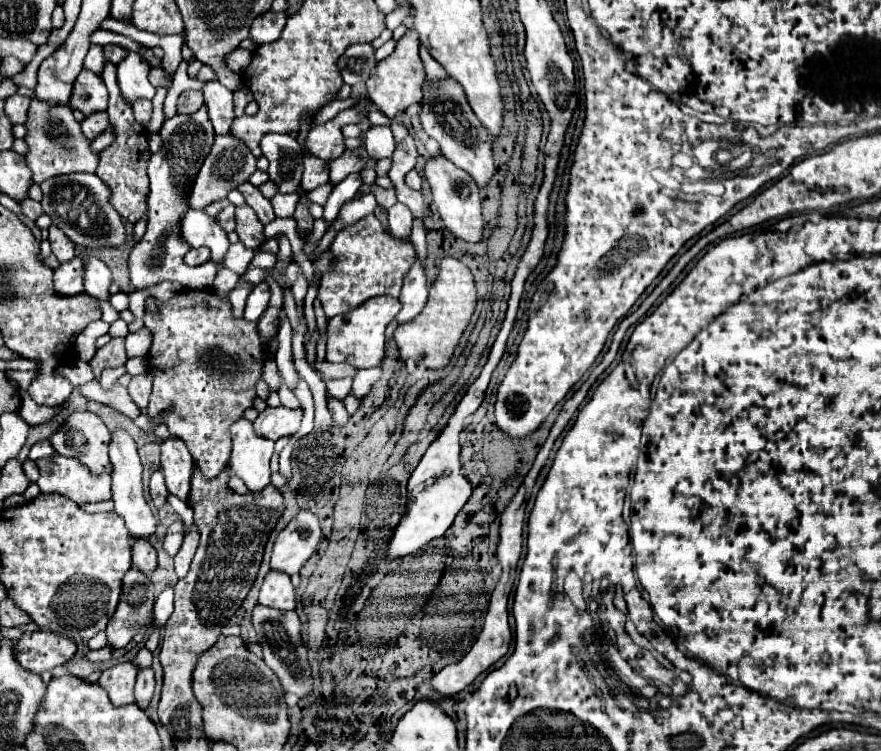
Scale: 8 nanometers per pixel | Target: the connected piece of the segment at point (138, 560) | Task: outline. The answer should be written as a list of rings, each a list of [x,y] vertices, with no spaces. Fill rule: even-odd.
[[[148,540],[146,542],[134,542],[134,546],[132,546],[132,566],[138,568],[144,574],[150,574],[150,572],[156,570],[156,566],[158,566],[156,550]]]

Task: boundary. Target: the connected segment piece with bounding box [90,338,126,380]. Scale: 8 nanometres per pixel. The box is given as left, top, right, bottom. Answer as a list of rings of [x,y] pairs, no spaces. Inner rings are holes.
[[[112,338],[106,346],[98,348],[94,358],[90,360],[90,368],[96,376],[96,380],[100,378],[102,370],[106,368],[116,368],[122,366],[126,362],[126,352],[124,352],[124,338]]]

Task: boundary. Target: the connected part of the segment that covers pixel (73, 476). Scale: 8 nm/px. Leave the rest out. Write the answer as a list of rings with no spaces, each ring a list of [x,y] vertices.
[[[54,454],[52,458],[38,460],[40,478],[38,486],[42,492],[52,494],[58,492],[76,504],[86,502],[102,502],[110,500],[110,476],[94,478],[86,466],[80,466],[80,462],[74,462],[72,458]]]

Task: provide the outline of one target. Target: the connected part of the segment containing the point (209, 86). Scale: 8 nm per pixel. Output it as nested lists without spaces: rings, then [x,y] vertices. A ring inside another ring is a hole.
[[[214,80],[214,82],[206,82],[202,92],[204,92],[206,108],[208,108],[208,114],[214,124],[216,134],[228,134],[230,126],[236,118],[232,90],[224,88],[218,80]]]

